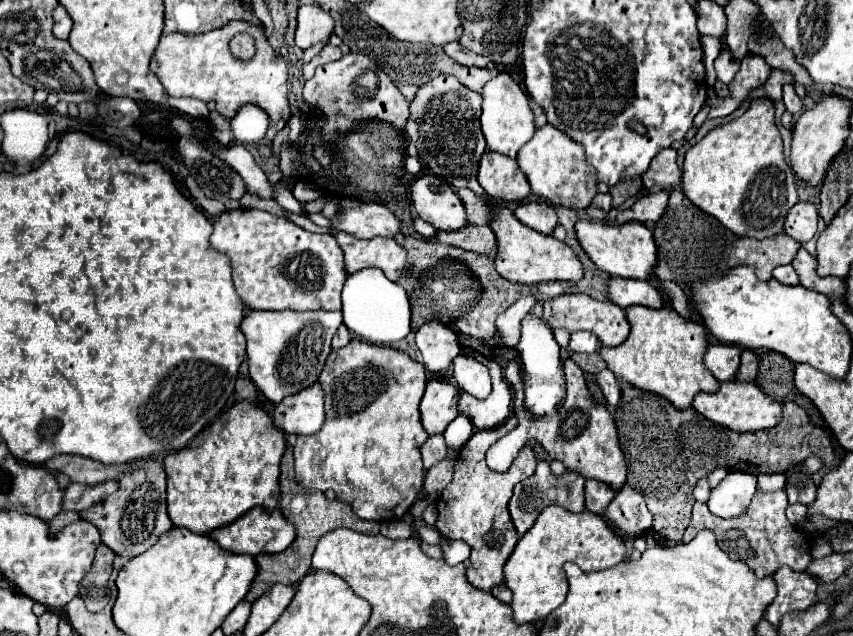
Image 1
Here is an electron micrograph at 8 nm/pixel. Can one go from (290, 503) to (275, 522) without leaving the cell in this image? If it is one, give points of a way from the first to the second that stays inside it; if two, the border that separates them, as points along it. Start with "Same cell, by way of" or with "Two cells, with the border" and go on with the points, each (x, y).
Two cells, with the border (255, 557), (259, 554), (283, 553), (295, 540), (295, 525), (292, 525), (292, 522), (287, 520), (287, 517), (278, 507)

